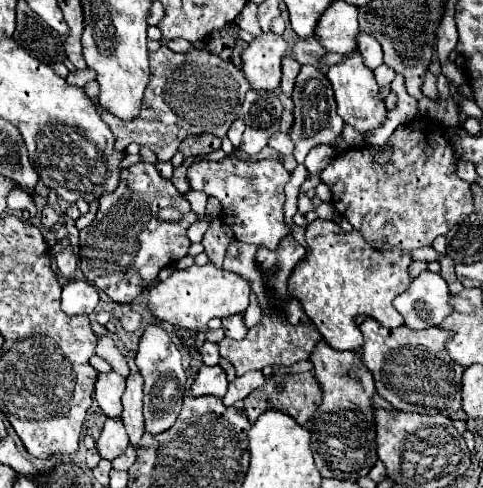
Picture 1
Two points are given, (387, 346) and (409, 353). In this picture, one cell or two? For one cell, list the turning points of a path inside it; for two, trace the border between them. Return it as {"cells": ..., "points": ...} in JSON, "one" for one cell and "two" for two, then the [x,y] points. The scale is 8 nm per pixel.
{"cells":"one","points":[[398,358]]}

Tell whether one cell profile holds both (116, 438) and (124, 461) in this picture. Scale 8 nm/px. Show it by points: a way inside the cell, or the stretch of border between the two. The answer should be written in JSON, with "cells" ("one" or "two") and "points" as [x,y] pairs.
{"cells":"two","points":[[111,461],[119,457],[121,453],[124,453],[125,449],[127,449],[127,447],[130,444]]}

